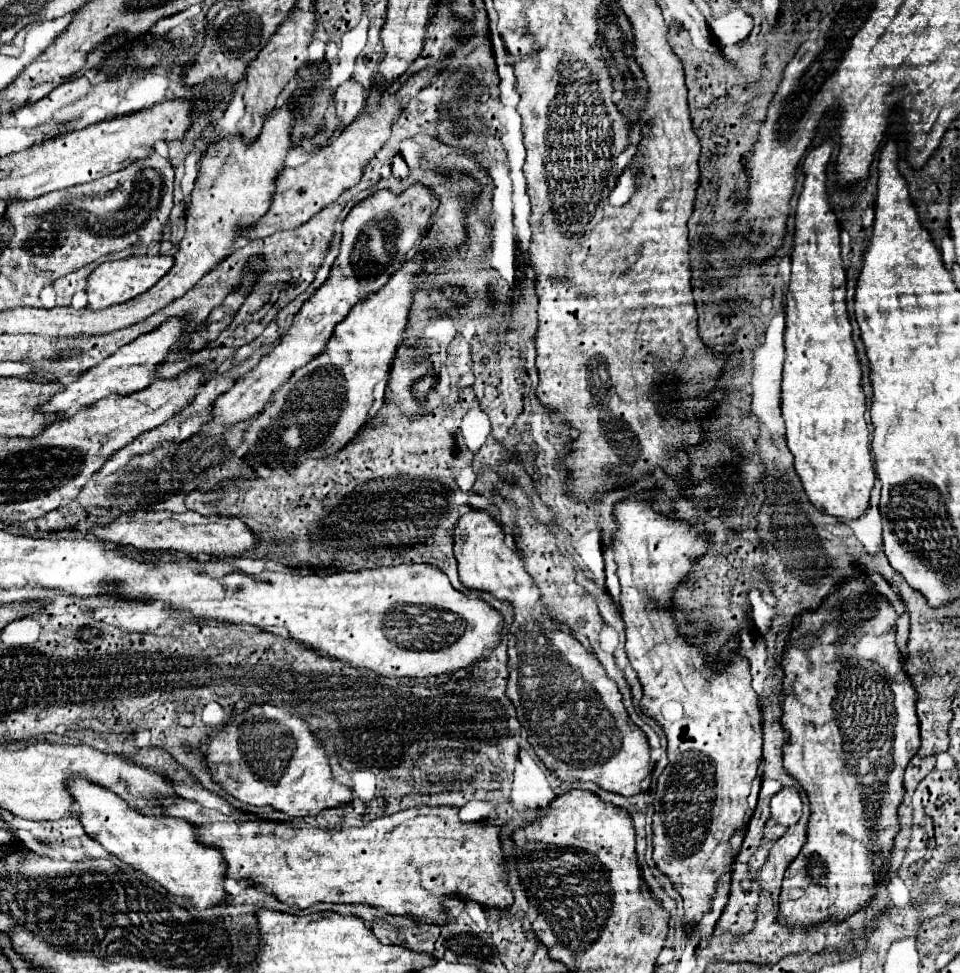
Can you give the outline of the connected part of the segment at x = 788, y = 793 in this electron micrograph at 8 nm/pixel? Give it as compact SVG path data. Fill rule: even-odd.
M783 788L771 798L771 818L783 828L791 828L801 818L801 798L795 788Z

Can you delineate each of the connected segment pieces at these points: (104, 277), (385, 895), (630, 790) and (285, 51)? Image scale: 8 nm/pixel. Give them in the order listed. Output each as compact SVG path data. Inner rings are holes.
M157 254L157 256L129 256L129 258L123 258L123 260L115 260L115 262L103 262L87 278L85 292L89 296L89 308L101 310L101 308L121 304L125 300L131 300L131 298L143 294L161 276L165 276L171 270L171 266L173 266L173 258L161 256L161 254Z
M173 798L167 802L167 816L185 818L189 824L201 828L197 838L221 850L227 876L241 880L253 878L255 886L273 894L285 904L297 904L299 908L307 908L315 902L365 902L371 906L379 906L389 914L407 916L411 920L421 920L427 924L445 922L447 914L441 906L445 896L469 896L471 900L483 906L509 908L513 904L513 894L507 888L507 878L501 868L503 852L499 846L499 826L485 826L481 822L463 824L457 818L459 808L451 806L419 806L401 810L391 816L375 818L373 822L361 828L291 828L285 824L285 830L275 822L261 820L233 820L219 818L217 810L205 810L201 804L185 798Z
M473 508L471 512L467 512L467 514L463 514L463 516L459 518L459 522L457 522L457 526L455 526L453 542L455 542L455 548L453 548L453 550L455 550L455 558L457 558L457 562L459 562L459 580L463 582L463 586L467 586L467 588L471 588L471 590L489 590L493 596L497 596L497 598L501 598L501 600L511 600L513 606L515 606L515 622L513 622L513 626L511 626L511 630L509 630L509 672L511 672L511 674L509 674L509 684L507 684L507 696L509 696L511 702L515 704L515 708L517 708L517 718L519 718L519 722L527 728L529 744L533 746L533 750L535 750L535 754L539 756L539 760L541 760L553 774L557 774L563 782L571 782L571 780L583 780L583 782L587 782L587 780L591 780L591 782L599 784L603 790L617 792L617 794L621 794L621 796L635 796L635 794L639 794L639 792L641 792L641 782L649 776L649 742L647 742L643 730L631 722L631 718L629 718L629 714L627 714L627 710L625 710L625 706L623 706L623 702L621 702L621 694L619 694L619 690L617 690L617 684L605 674L605 670L603 670L603 666L599 664L599 660L593 658L593 656L589 656L587 650L585 650L585 646L583 646L579 640L575 640L575 636L573 636L571 632L559 632L559 630L553 626L553 622L551 622L549 616L543 616L543 614L537 614L537 612L535 612L535 602L537 602L539 596L541 596L541 594L539 594L539 588L535 588L535 586L531 584L533 580L531 580L531 576L527 574L527 570L525 570L525 566L523 566L523 558L521 558L515 550L511 550L511 548L505 544L505 534L503 534L501 522L499 522L489 510L477 510L477 508Z
M293 8L293 16L289 16L279 28L277 32L269 38L267 46L257 54L257 58L249 64L247 70L247 88L243 94L245 100L245 116L239 120L237 130L239 134L249 142L255 140L261 126L263 126L263 118L265 114L275 108L275 100L277 96L283 92L283 88L287 86L287 82L297 74L297 70L309 60L309 44L313 38L317 26L317 16L315 16L315 8L313 10L301 10L301 8Z

